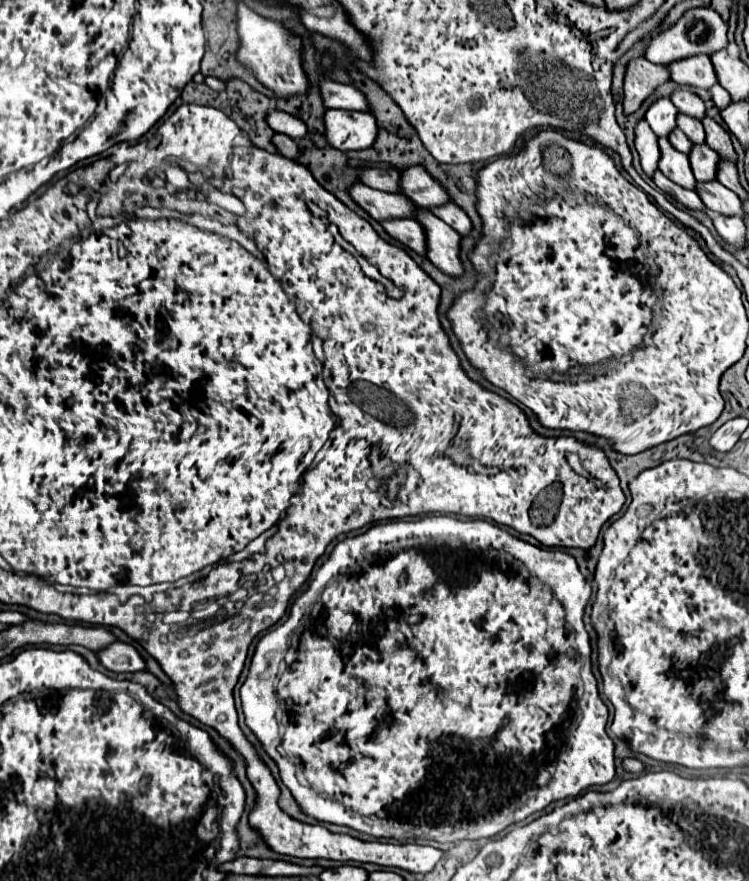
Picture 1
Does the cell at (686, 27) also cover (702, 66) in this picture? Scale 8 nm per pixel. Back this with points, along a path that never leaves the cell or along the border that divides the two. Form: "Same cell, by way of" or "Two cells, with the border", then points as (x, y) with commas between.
Two cells, with the border (667, 68), (668, 65), (671, 65), (674, 61), (681, 61), (683, 58), (693, 57), (697, 54), (704, 54), (710, 56)

